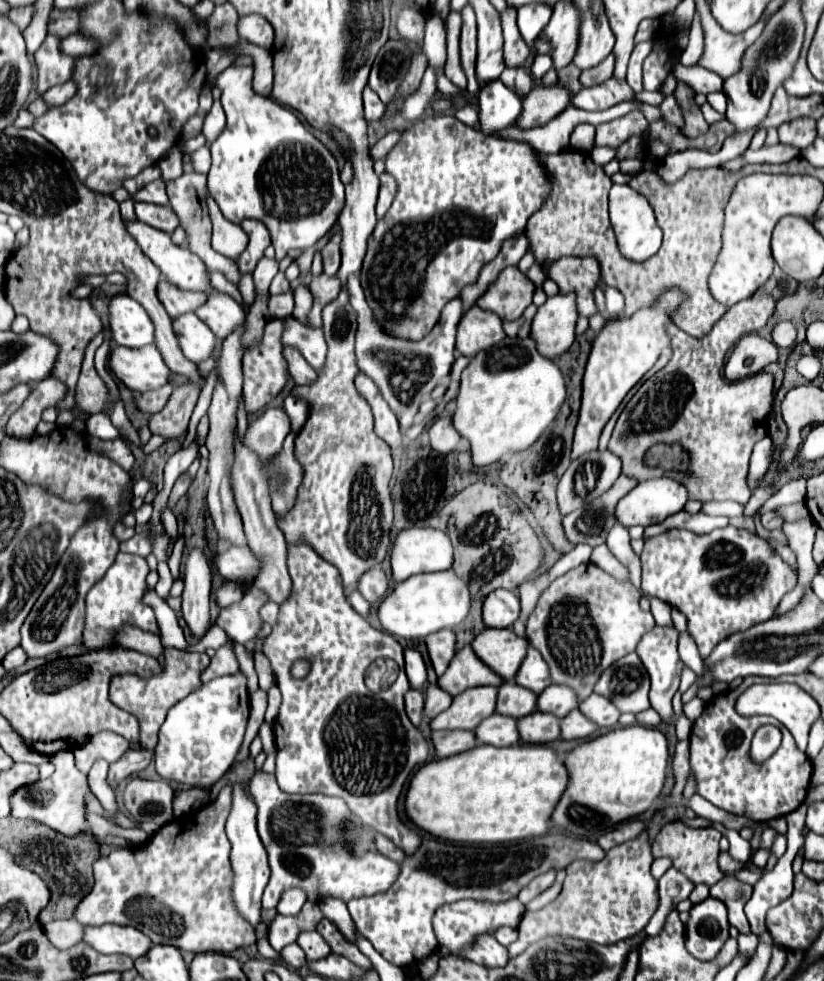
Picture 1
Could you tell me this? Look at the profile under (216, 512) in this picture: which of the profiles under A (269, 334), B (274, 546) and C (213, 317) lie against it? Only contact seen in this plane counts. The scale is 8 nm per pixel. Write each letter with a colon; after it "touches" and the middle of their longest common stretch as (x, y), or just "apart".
A: touches (242, 374)
B: touches (234, 493)
C: touches (233, 330)

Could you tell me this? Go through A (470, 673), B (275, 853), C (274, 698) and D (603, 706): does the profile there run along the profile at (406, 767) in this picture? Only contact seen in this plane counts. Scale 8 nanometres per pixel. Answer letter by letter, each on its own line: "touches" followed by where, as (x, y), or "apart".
A: apart
B: touches (314, 792)
C: touches (280, 703)
D: apart

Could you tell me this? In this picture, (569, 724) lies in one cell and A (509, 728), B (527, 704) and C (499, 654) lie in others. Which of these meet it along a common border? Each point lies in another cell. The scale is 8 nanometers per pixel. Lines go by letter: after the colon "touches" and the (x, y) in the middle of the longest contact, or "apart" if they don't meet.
A: apart
B: apart
C: apart

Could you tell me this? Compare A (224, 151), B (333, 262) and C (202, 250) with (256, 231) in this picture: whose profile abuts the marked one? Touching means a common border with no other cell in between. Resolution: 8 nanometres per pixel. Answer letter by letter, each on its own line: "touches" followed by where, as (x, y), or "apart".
A: touches (261, 223)
B: apart
C: touches (238, 269)

